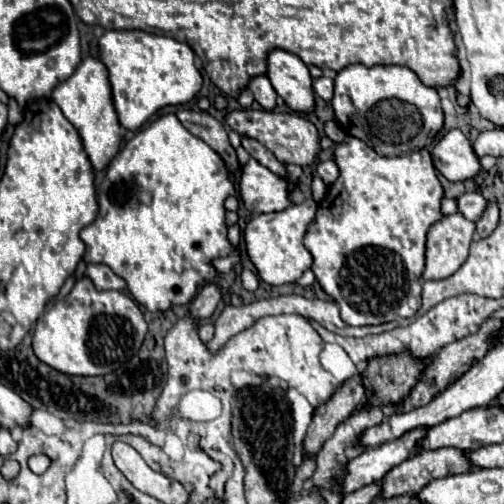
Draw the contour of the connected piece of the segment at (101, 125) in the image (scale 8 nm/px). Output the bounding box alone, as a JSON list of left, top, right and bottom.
[52,54,120,170]

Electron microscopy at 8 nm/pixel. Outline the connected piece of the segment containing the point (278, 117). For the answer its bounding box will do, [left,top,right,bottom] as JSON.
[226,110,320,168]

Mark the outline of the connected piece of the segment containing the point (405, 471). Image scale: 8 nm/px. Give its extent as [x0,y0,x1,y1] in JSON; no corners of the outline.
[378,448,472,498]

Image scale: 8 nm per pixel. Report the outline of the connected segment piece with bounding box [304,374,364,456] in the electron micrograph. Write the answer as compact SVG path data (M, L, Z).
M354 374L346 384L342 384L326 404L318 406L312 418L312 424L308 426L306 438L304 438L304 450L312 456L320 450L322 442L334 432L334 428L350 416L364 398L362 388L362 374Z

